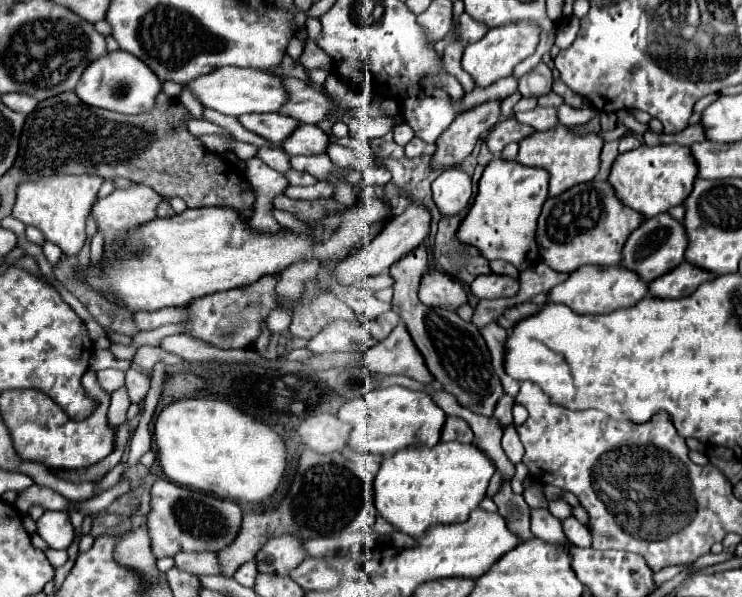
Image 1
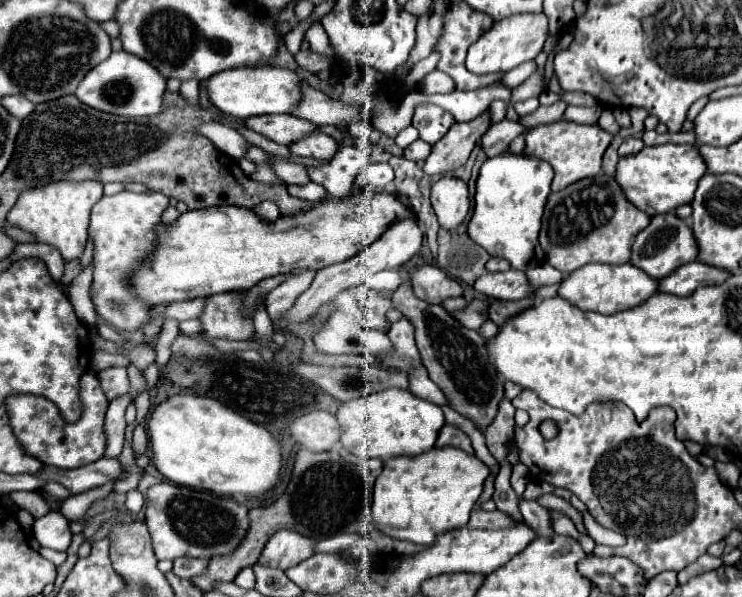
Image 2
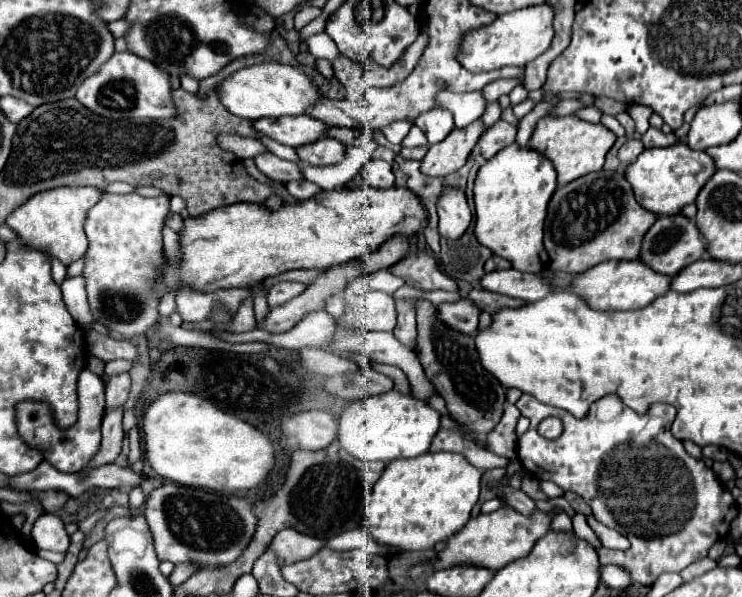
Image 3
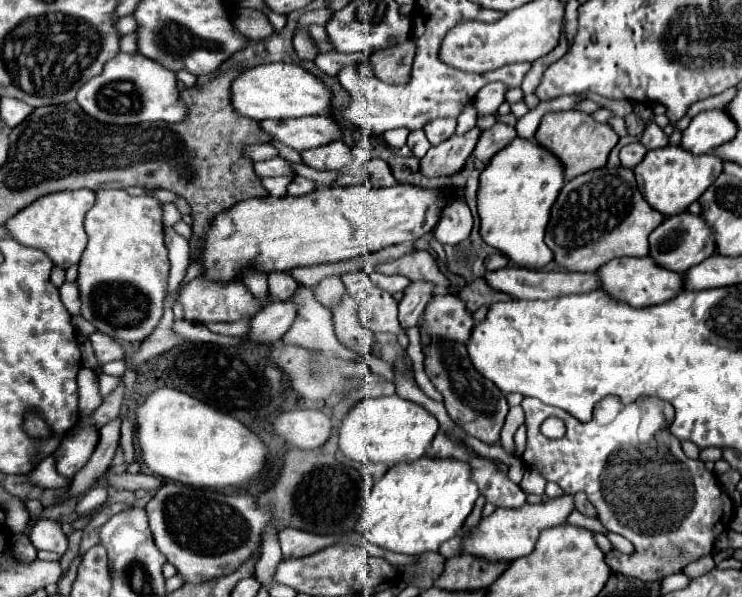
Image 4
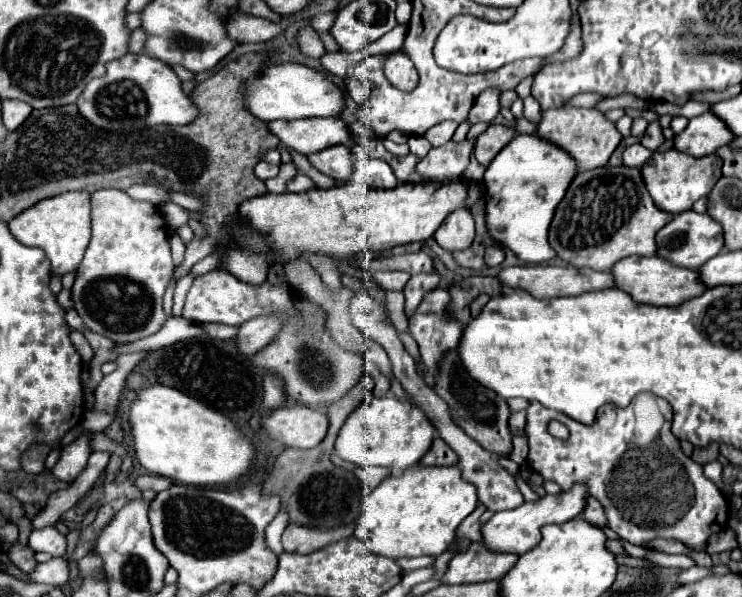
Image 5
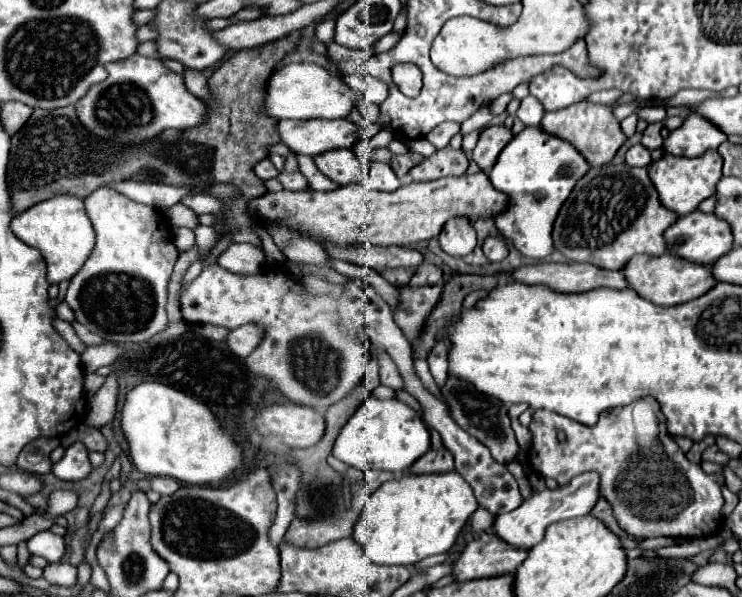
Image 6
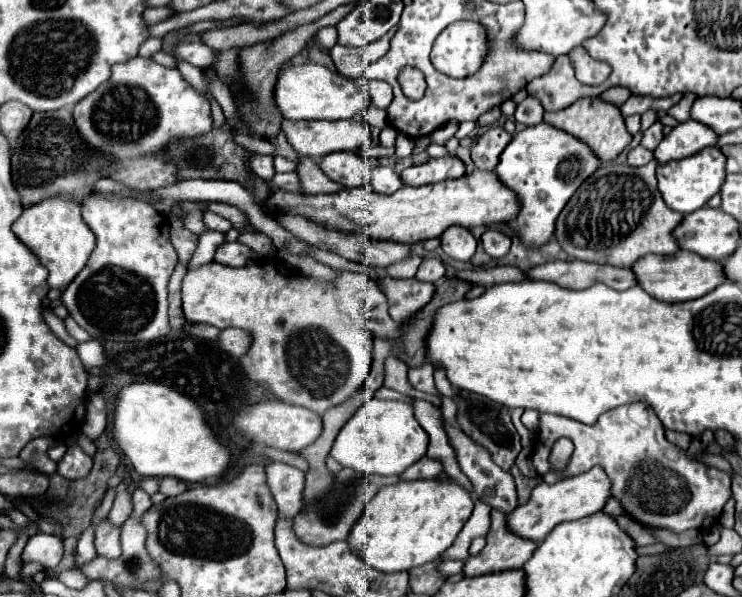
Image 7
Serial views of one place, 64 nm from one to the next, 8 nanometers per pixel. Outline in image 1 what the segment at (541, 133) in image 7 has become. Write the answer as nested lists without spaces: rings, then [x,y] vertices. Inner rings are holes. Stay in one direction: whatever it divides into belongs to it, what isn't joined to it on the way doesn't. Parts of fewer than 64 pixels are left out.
[[[492,158],[478,182],[474,204],[458,228],[458,238],[480,248],[488,260],[506,260],[518,270],[534,266],[540,260],[538,244],[534,240],[536,222],[542,204],[548,198],[548,180],[550,174],[544,168],[528,168],[520,166],[516,160]]]

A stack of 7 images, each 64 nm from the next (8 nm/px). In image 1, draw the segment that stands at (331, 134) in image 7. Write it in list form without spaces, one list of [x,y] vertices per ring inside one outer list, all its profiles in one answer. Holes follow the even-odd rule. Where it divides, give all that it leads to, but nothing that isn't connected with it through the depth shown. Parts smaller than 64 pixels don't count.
[[[244,114],[244,118],[238,120],[246,130],[260,134],[274,144],[282,144],[300,126],[300,122],[284,114]]]

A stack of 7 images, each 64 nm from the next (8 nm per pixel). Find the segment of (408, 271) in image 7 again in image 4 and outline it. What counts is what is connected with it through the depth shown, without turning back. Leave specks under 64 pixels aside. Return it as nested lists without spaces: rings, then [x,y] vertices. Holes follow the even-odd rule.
[[[372,272],[370,274],[370,280],[378,286],[378,288],[382,288],[382,290],[386,290],[386,292],[390,292],[390,294],[396,294],[396,292],[402,292],[408,284],[410,284],[410,280],[408,278],[404,278],[404,276],[400,276],[400,274],[380,274],[380,272]]]

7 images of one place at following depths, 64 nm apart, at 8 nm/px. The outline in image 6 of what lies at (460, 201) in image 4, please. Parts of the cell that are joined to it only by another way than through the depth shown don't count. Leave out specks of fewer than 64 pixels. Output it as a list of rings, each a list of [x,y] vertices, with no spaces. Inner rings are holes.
[[[454,218],[444,226],[438,236],[438,242],[446,254],[464,258],[476,246],[476,232],[466,218]]]

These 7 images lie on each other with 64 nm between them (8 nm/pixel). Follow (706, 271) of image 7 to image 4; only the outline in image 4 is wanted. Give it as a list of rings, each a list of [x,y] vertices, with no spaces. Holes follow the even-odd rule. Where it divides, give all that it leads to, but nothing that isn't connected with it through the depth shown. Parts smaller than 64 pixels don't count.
[[[650,256],[646,258],[616,258],[608,264],[604,264],[596,274],[600,274],[602,290],[612,294],[616,300],[624,300],[634,308],[664,304],[672,298],[676,298],[680,292],[684,292],[684,274],[676,274],[672,270],[664,270],[662,266],[656,266]]]

